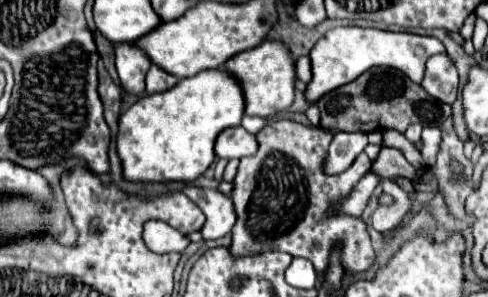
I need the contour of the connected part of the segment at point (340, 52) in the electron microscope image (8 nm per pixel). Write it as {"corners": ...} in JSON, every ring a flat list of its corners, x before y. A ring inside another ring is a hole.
{"corners":[[342,26,330,30,324,38,316,42,310,50,312,58,312,80,306,86,306,100,316,104,324,94,356,80,362,72,372,66,388,66,398,68,400,72,408,74,412,82,422,84,426,62,434,54,446,54,444,44,432,36,418,36,410,32,384,32,376,28,358,28,358,26]]}

